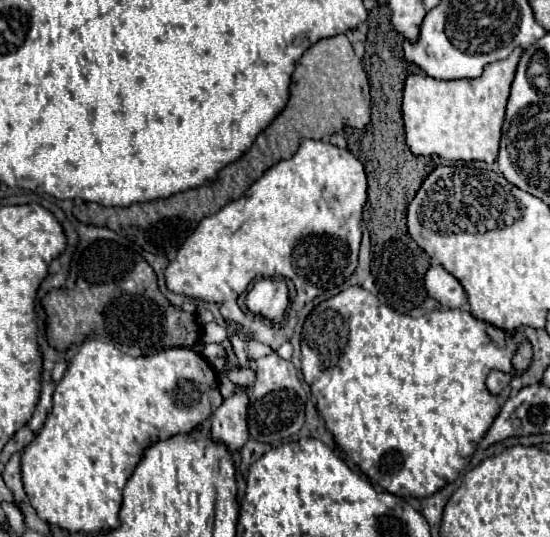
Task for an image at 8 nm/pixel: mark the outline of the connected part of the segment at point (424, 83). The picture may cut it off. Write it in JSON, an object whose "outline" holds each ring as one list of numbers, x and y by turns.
{"outline":[[522,47,514,49,506,59,486,65,476,79,438,81,428,75,408,75,404,85,404,127,406,143,414,155,438,155,450,161,486,161,494,163,498,157,500,131,510,95,510,85]]}

